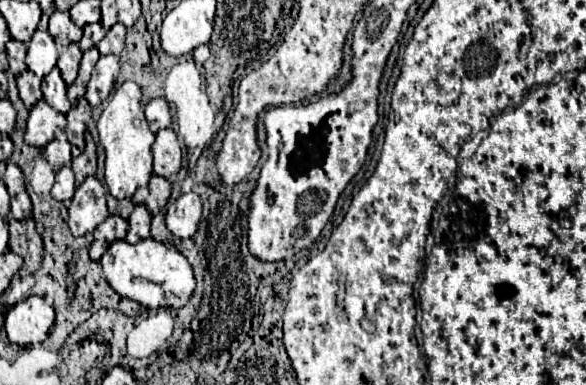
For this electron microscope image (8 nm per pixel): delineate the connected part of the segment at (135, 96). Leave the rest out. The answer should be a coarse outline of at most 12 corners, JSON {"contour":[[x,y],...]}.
{"contour":[[135,82],[115,90],[97,120],[105,184],[131,198],[153,174]]}

